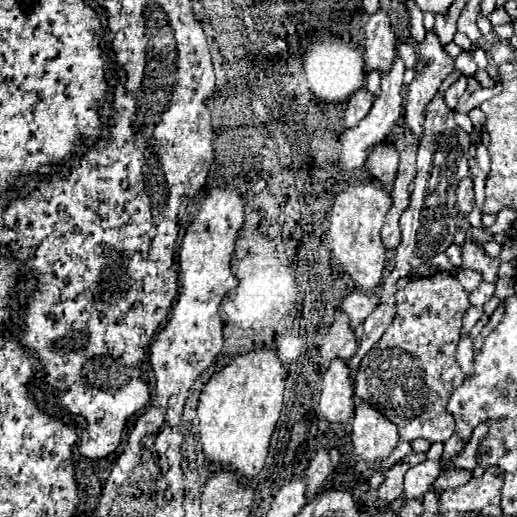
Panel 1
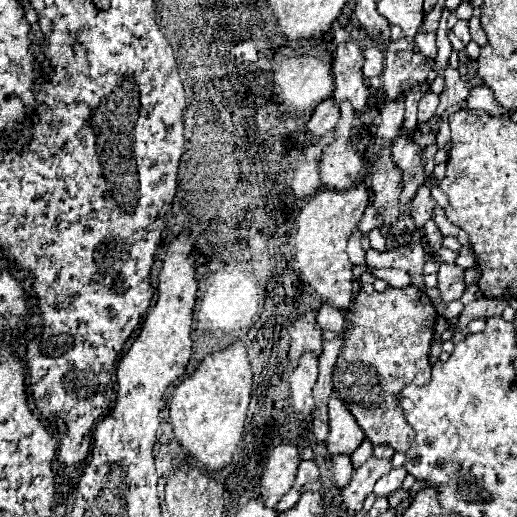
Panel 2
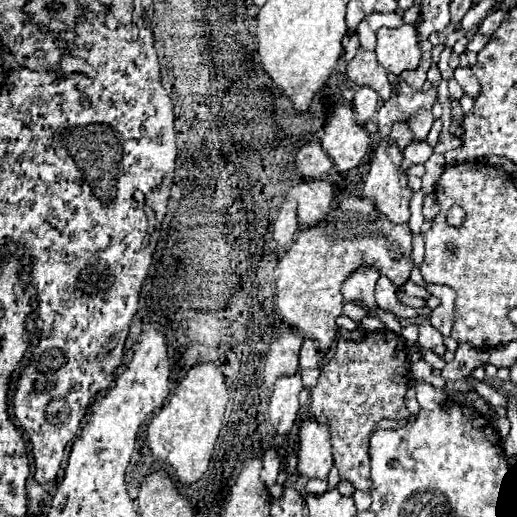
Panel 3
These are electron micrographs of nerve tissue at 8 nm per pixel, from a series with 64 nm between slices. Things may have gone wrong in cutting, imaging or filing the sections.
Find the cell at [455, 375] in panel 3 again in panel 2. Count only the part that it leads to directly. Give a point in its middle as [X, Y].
[484, 308]

